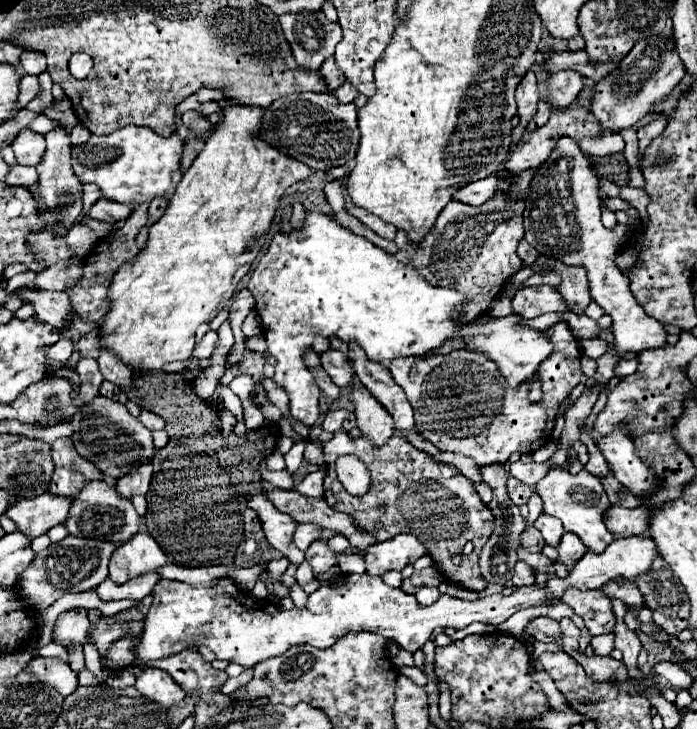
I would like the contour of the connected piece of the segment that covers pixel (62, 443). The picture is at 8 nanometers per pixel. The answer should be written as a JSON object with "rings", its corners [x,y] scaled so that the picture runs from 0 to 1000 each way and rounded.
{"rings":[[[102,601],[79,604],[73,612],[73,626],[79,634],[76,658],[70,664],[73,678],[108,683],[125,661],[148,658],[148,650],[139,645],[139,639],[105,617]]]}

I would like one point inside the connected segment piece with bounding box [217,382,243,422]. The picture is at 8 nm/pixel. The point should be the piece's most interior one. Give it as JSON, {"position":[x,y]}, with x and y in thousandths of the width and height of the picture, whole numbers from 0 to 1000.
{"position":[331,550]}

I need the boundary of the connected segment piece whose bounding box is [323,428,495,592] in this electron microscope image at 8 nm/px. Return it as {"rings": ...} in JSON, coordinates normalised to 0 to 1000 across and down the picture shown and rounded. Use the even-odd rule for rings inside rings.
{"rings":[[[486,587],[478,601],[463,609],[463,620],[469,634],[466,689],[475,697],[506,708],[509,716],[521,727],[532,730],[544,743],[561,741],[570,733],[593,733],[604,738],[610,749],[621,749],[618,765],[630,776],[638,796],[679,812],[696,809],[699,798],[687,782],[687,760],[693,746],[707,733],[710,711],[679,672],[679,661],[659,650],[653,639],[636,636],[621,626],[598,617],[575,598],[561,598],[544,615],[527,601],[504,601],[492,587]],[[489,623],[509,623],[529,639],[532,669],[524,680],[504,680],[484,658],[481,631]],[[541,719],[547,719],[547,724],[541,724]],[[670,743],[679,743],[679,757],[673,763],[664,760],[664,749]],[[656,760],[661,760],[661,771],[650,774],[650,763]]]}

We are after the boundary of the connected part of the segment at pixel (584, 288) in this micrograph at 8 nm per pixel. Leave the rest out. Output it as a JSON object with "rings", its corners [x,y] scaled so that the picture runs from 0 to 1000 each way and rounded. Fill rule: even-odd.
{"rings":[[[773,351],[768,357],[765,370],[768,373],[776,373],[776,368],[773,368],[776,362],[793,362],[796,365],[793,370],[808,381],[805,384],[805,392],[799,395],[799,401],[813,412],[819,428],[836,431],[839,420],[848,414],[839,370],[834,370],[834,365],[805,365],[802,359],[793,359],[791,354],[782,354],[782,351]]]}

